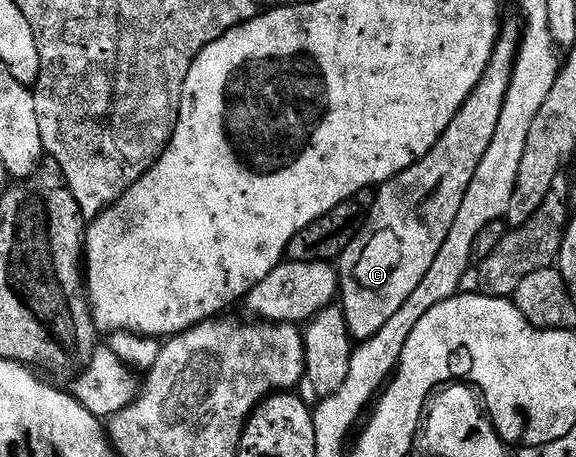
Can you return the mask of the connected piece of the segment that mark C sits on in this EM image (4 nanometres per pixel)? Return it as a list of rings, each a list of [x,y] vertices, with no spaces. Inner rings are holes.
[[[506,24],[497,39],[497,46],[487,63],[487,71],[483,71],[483,79],[471,91],[465,100],[465,106],[451,119],[447,131],[437,140],[437,145],[421,161],[417,161],[410,169],[405,169],[398,177],[392,177],[376,190],[377,202],[369,212],[369,220],[356,239],[347,246],[339,261],[339,273],[342,277],[341,293],[345,318],[349,321],[350,330],[358,342],[369,341],[379,330],[411,299],[415,287],[423,283],[427,271],[431,271],[431,263],[439,255],[455,219],[459,215],[459,207],[463,207],[463,199],[471,187],[471,179],[475,179],[475,171],[479,171],[479,163],[483,163],[483,155],[487,155],[487,147],[495,139],[495,131],[505,117],[505,100],[511,87],[513,70],[517,63],[517,49],[521,45],[522,30]]]

